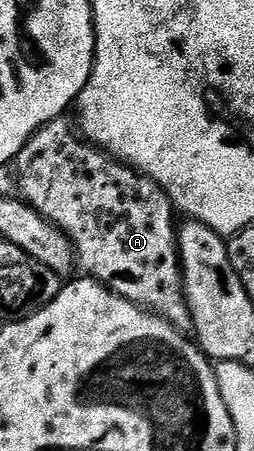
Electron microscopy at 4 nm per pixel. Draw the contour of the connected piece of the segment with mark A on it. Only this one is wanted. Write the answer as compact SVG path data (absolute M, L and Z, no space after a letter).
M59 118L48 122L20 150L16 161L16 167L18 167L18 176L16 172L17 195L25 200L30 207L35 208L47 222L54 225L54 227L69 240L71 249L76 257L77 267L79 269L83 268L83 270L86 271L83 273L85 273L89 279L100 281L105 288L112 290L120 298L124 298L128 302L132 302L141 308L145 308L147 312L153 312L155 316L161 316L162 319L168 321L172 327L179 330L189 329L191 327L190 307L186 301L186 291L182 285L182 264L178 260L178 235L176 233L176 223L174 224L176 209L174 205L170 203L168 194L159 184L152 182L152 178L148 178L135 168L129 168L128 165L121 164L119 160L115 160L114 157L102 151L101 148L94 147L89 140L80 135L79 129L75 127L71 121L70 124L66 121L66 118Z

